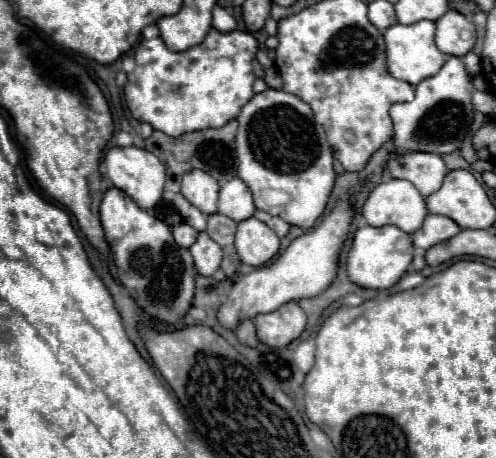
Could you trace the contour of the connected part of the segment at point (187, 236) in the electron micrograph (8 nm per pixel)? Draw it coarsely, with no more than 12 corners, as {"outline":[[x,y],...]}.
{"outline":[[186,223],[172,229],[176,243],[186,249],[196,241],[198,231]]}

